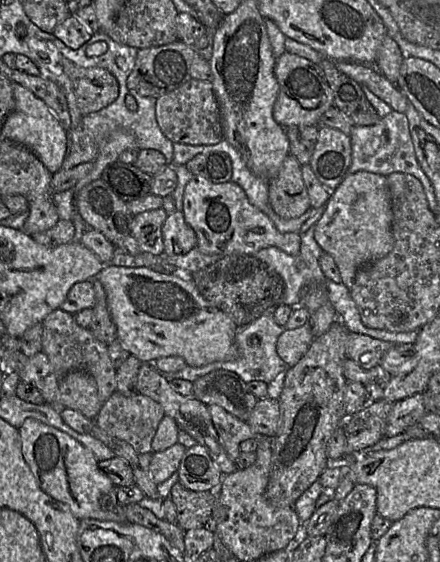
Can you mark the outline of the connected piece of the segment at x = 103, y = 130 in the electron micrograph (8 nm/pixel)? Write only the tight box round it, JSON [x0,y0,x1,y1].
[62,57,174,170]

